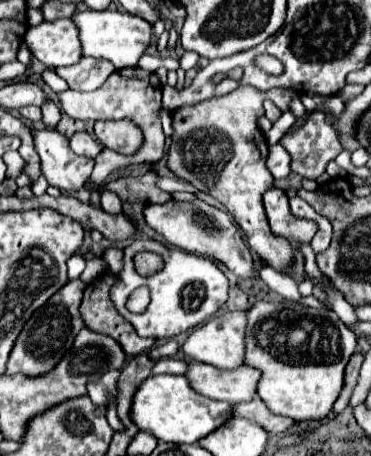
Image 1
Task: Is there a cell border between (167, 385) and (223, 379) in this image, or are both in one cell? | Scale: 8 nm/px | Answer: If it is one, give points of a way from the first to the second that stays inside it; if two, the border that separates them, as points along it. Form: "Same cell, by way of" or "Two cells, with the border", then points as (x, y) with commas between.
Two cells, with the border (184, 375), (186, 377), (186, 380), (188, 381), (188, 384), (198, 394), (206, 396), (206, 398), (211, 398), (212, 400), (229, 402), (231, 405)

